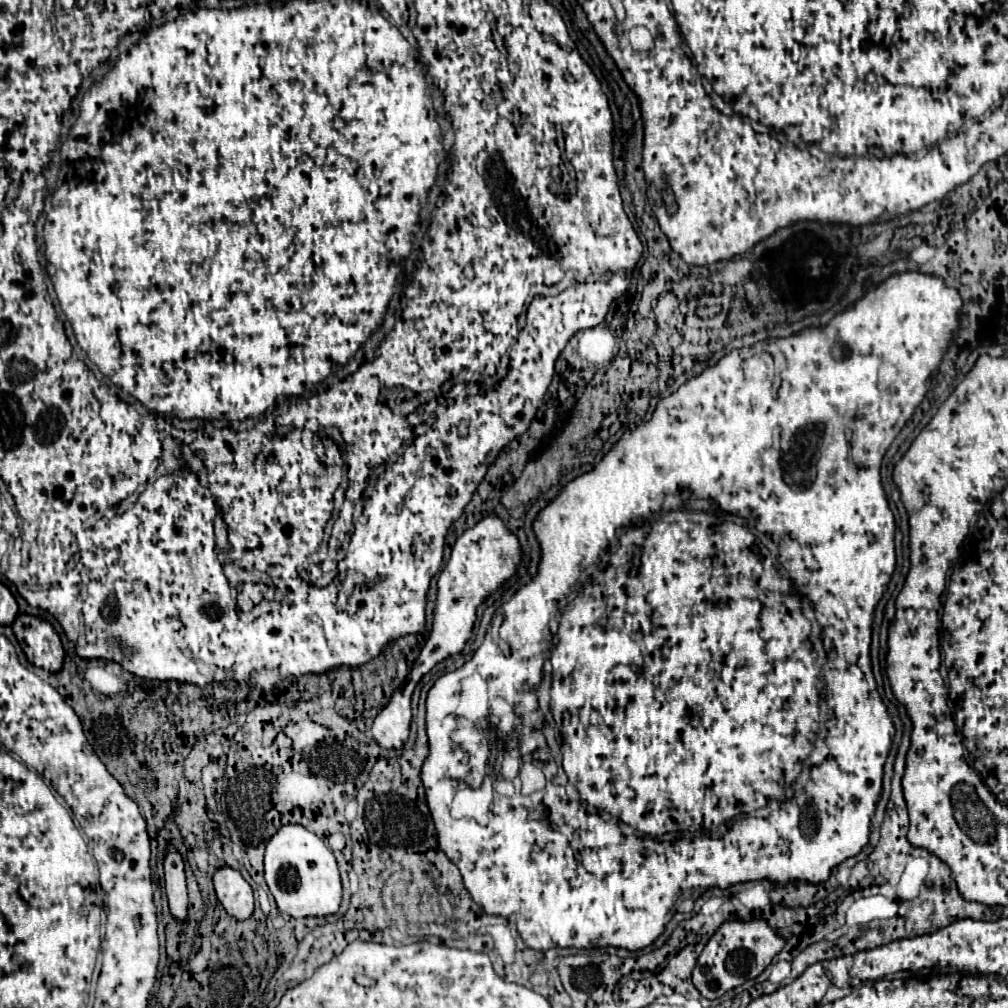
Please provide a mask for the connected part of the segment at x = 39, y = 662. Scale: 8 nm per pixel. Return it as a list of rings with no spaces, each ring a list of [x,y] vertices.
[[[18,615],[12,629],[30,663],[52,673],[62,667],[64,649],[58,633],[48,621],[32,615]]]

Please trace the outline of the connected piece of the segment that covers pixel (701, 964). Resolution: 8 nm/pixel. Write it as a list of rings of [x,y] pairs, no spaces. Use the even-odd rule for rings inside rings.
[[[726,921],[706,943],[702,955],[698,957],[696,969],[692,973],[694,987],[700,991],[702,997],[718,999],[730,989],[740,987],[748,979],[758,977],[772,963],[772,959],[780,953],[782,947],[784,939],[778,937],[766,921]]]

